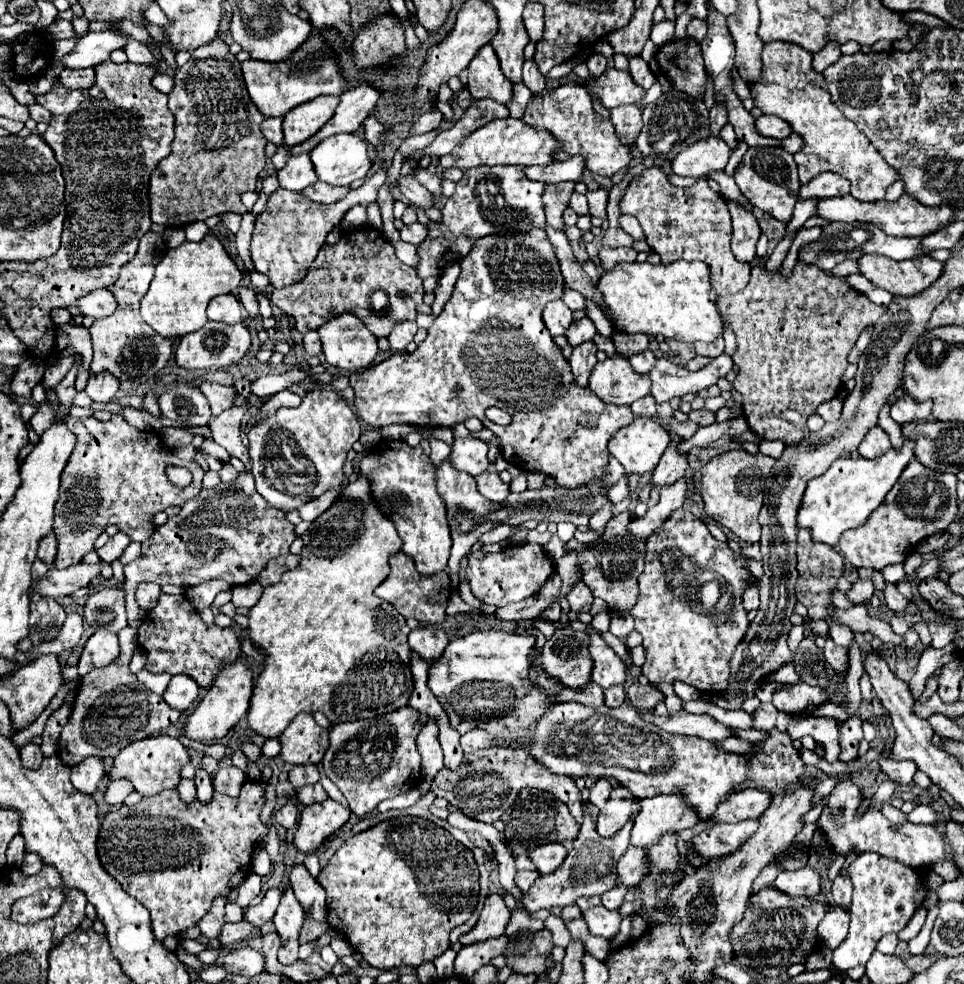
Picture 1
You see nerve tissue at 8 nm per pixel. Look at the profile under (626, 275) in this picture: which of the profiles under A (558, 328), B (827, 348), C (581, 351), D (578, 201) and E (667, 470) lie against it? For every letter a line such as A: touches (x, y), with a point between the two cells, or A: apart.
A: apart
B: touches (719, 313)
C: apart
D: apart
E: apart

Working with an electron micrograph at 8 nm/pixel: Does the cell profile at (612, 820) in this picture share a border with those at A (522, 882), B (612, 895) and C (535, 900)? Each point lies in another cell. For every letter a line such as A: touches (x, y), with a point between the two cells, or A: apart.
A: apart
B: apart
C: touches (599, 834)

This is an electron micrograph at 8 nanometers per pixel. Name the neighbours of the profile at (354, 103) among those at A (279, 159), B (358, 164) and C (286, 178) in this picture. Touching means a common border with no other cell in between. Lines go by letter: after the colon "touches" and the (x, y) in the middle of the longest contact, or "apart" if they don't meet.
A: touches (287, 150)
B: touches (331, 135)
C: touches (300, 153)

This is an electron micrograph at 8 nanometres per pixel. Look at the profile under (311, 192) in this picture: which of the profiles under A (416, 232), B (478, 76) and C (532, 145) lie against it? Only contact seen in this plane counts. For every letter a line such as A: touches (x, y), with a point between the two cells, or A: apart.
A: apart
B: apart
C: apart

